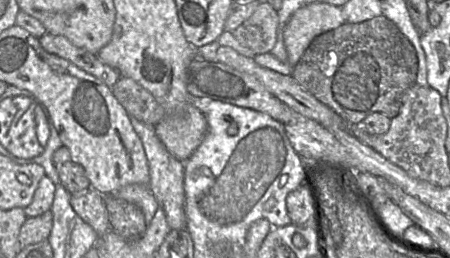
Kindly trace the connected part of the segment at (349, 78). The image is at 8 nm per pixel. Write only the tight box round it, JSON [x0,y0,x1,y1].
[292,16,418,126]

